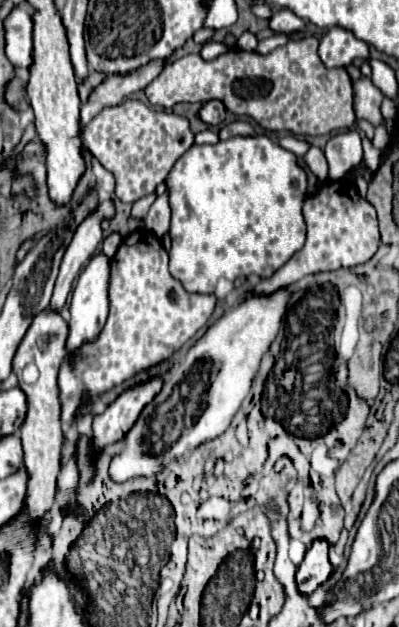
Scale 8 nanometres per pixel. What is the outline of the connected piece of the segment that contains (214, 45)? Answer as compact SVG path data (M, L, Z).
M206 42L204 48L200 50L200 56L202 56L204 60L214 60L214 58L218 58L218 56L227 51L228 47L222 44L222 42Z

